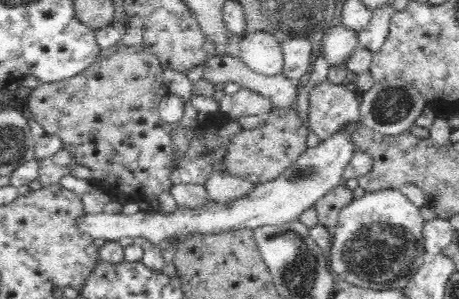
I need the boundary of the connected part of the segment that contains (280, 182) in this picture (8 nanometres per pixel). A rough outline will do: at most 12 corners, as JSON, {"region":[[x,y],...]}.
{"region":[[338,130],[228,204],[86,214],[83,233],[161,244],[299,218],[343,179],[357,148]]}

